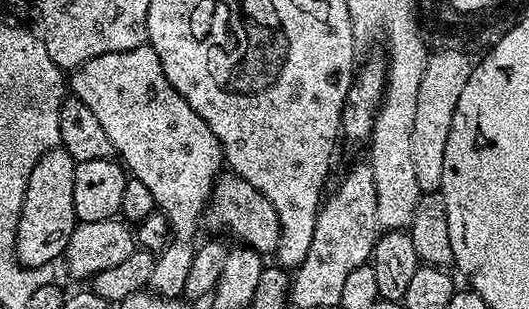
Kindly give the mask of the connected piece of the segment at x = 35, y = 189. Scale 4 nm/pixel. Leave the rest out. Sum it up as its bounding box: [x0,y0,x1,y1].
[16,155,76,270]

